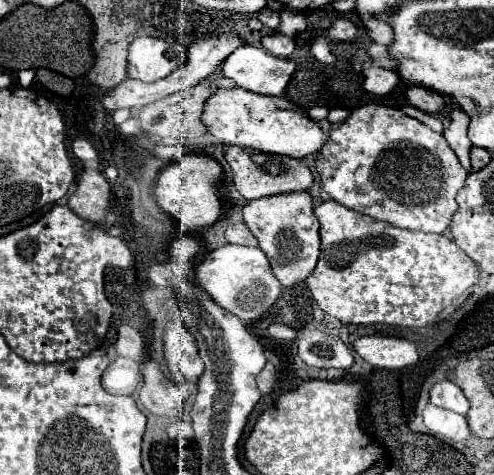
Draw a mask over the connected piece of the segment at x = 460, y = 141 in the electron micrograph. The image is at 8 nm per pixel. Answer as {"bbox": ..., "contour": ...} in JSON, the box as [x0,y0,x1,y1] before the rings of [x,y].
{"bbox":[443,110,470,170],"contour":[[[450,110],[450,125],[443,132],[448,144],[454,148],[454,152],[460,156],[460,162],[466,170],[470,170],[470,140],[467,136],[468,122],[470,118],[460,110]]]}

